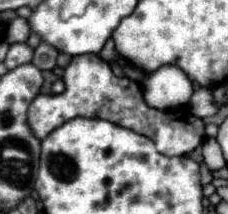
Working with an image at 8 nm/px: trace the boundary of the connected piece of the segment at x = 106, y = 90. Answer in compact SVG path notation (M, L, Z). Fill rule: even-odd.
M77 55L71 59L67 69L69 77L63 77L65 91L61 95L37 95L29 105L27 125L37 139L45 139L45 135L49 135L53 129L73 117L99 117L153 139L157 151L161 151L163 155L187 155L203 141L205 131L201 119L191 117L187 109L173 109L169 113L151 109L143 101L139 83L127 77L119 77L117 83L117 75L111 71L111 65L99 59L99 55Z

